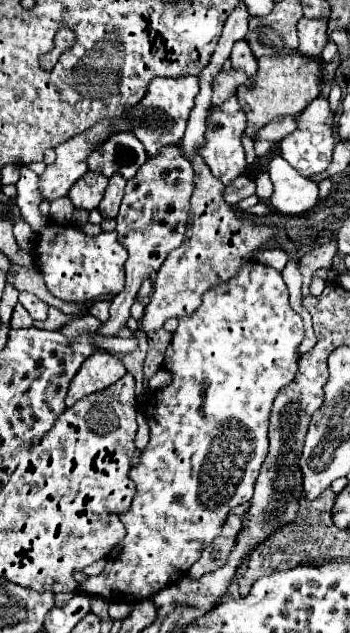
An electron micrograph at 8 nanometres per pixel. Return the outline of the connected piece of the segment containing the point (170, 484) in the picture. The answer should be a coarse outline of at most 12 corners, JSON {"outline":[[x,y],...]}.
{"outline":[[250,260],[178,318],[126,528],[78,592],[180,580],[252,498],[304,322]]}

